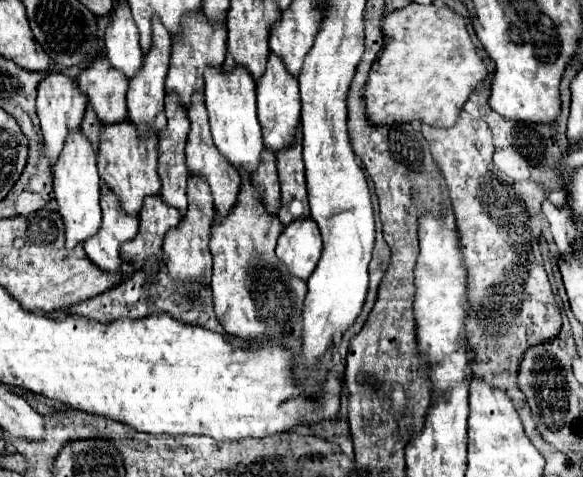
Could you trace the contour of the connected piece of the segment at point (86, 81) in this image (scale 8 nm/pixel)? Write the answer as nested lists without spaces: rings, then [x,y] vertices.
[[[105,58],[95,60],[77,78],[79,90],[87,96],[101,126],[123,124],[127,120],[125,94],[129,82],[121,72],[113,72]]]

